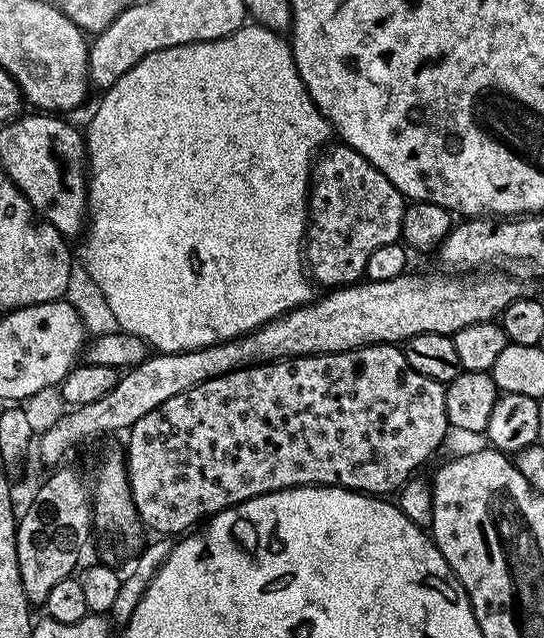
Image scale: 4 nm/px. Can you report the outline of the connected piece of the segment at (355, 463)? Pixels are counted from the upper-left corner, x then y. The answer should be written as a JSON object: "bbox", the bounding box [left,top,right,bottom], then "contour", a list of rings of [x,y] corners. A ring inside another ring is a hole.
{"bbox":[124,344,450,536],"contour":[[[375,344],[339,354],[306,354],[303,358],[283,358],[276,362],[255,364],[233,370],[224,376],[216,376],[196,388],[188,388],[188,392],[164,400],[160,408],[152,408],[148,416],[140,416],[140,420],[136,420],[136,424],[128,431],[130,439],[126,442],[124,457],[130,477],[130,491],[138,504],[139,518],[147,527],[154,526],[155,535],[182,536],[193,531],[203,520],[213,518],[230,506],[293,486],[339,486],[345,490],[361,490],[364,494],[375,496],[393,495],[415,477],[416,472],[421,471],[418,469],[441,448],[446,430],[450,429],[446,415],[446,386],[411,368],[405,353],[397,345]]]}

